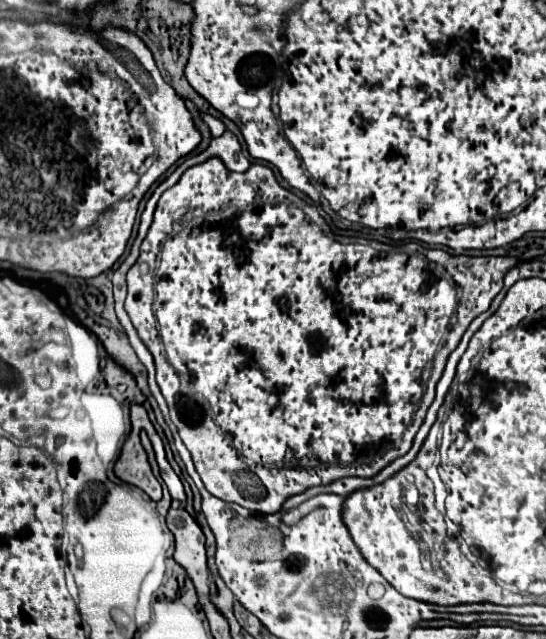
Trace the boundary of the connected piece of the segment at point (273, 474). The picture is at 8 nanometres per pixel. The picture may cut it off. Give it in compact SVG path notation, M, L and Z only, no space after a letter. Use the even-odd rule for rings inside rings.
M208 159L202 165L190 167L178 185L170 187L162 193L158 207L154 211L154 221L150 231L140 247L140 257L126 275L127 296L124 303L126 313L132 319L140 339L150 349L156 365L156 383L168 403L170 419L178 429L178 435L186 449L192 455L194 467L206 487L208 493L216 495L218 499L238 503L254 513L276 513L280 511L282 503L296 493L302 493L314 485L328 485L342 477L374 477L388 461L404 455L404 449L410 449L412 439L416 433L406 433L412 427L414 413L424 395L424 385L430 375L430 367L438 347L442 345L444 337L448 335L450 343L460 343L466 327L474 317L484 313L492 299L502 289L502 279L508 269L520 265L520 261L512 257L468 257L458 255L452 257L440 249L424 249L422 253L404 253L404 247L394 247L378 241L362 243L338 243L326 237L318 225L310 223L308 217L302 213L306 203L292 191L282 189L272 173L270 167L254 163L246 173L232 173L220 163L218 159ZM152 269L156 275L152 277Z

